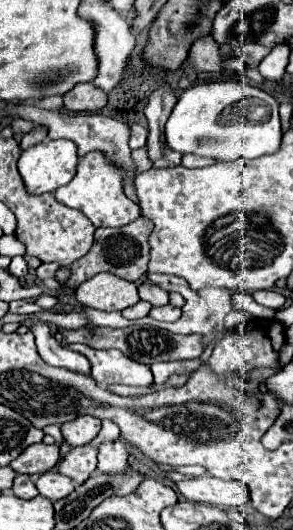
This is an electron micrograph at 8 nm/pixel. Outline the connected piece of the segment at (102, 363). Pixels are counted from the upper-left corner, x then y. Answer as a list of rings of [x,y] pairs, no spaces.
[[[69,344],[71,350],[85,354],[93,366],[93,378],[99,386],[127,384],[127,386],[149,386],[153,374],[147,364],[127,358],[119,350],[95,350],[87,344]]]

